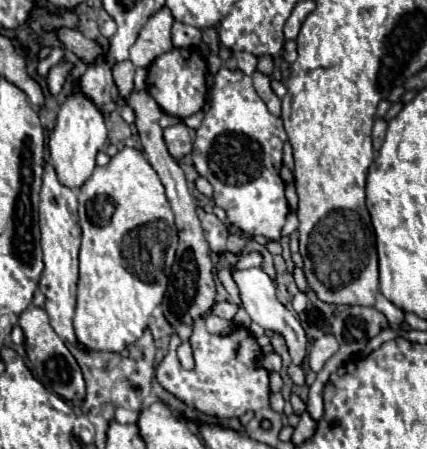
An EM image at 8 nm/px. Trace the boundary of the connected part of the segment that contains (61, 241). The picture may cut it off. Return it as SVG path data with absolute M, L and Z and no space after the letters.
M50 162L44 166L44 184L40 190L40 232L42 232L42 252L44 252L44 272L40 278L40 290L46 296L46 312L50 324L58 336L80 346L74 336L72 316L76 306L76 282L78 282L78 248L80 248L80 224L76 212L76 194L72 188L60 184L56 170Z

